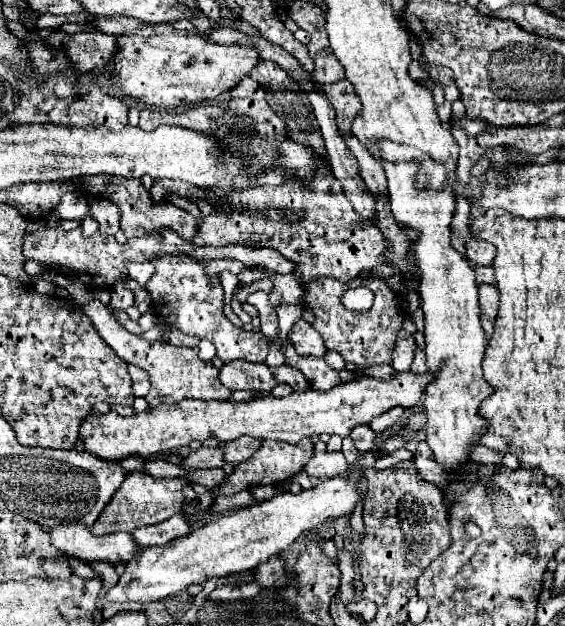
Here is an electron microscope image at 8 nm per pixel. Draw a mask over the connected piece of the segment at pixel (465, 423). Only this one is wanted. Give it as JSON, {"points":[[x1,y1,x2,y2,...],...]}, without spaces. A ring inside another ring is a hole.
{"points":[[382,163,386,177,388,177,388,191,390,191,390,209,394,213,394,219,400,225,412,227,420,231,420,239,416,243,410,243,410,247,416,253,418,269,420,269,420,295,422,295,422,309,424,309,424,351,428,357,428,369,436,375,432,383,428,383,424,395,424,413,426,413,426,443,434,451,434,459,440,467,446,471,462,471,462,467,470,461,470,449,478,445,480,437,488,431,488,421,478,415,480,403,492,393,490,383,482,377,482,359,486,349,486,337,480,321,480,307,478,307,478,287,476,287,476,275,474,267,468,265,468,259,464,259,458,251,450,245,450,221,456,205,456,197,446,187,446,191,418,191,414,187,414,173,418,171,416,163,400,163,398,167,390,167,390,163]]}

